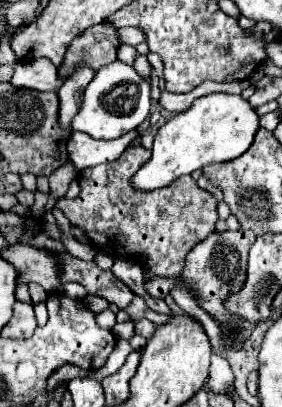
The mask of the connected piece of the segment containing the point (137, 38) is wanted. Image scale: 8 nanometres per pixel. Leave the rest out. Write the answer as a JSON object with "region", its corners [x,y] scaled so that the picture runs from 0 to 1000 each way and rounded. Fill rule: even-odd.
{"region":[[[482,66],[426,69],[418,71],[418,81],[426,84],[426,103],[436,108],[482,113],[518,98],[514,84]]]}

